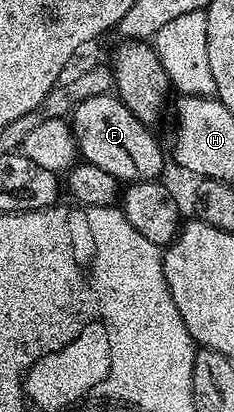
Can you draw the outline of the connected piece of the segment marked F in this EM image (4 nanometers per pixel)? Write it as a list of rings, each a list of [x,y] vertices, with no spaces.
[[[107,93],[84,100],[71,112],[70,125],[81,159],[95,164],[119,182],[148,182],[162,176],[164,156],[149,132],[151,129],[117,95]]]

